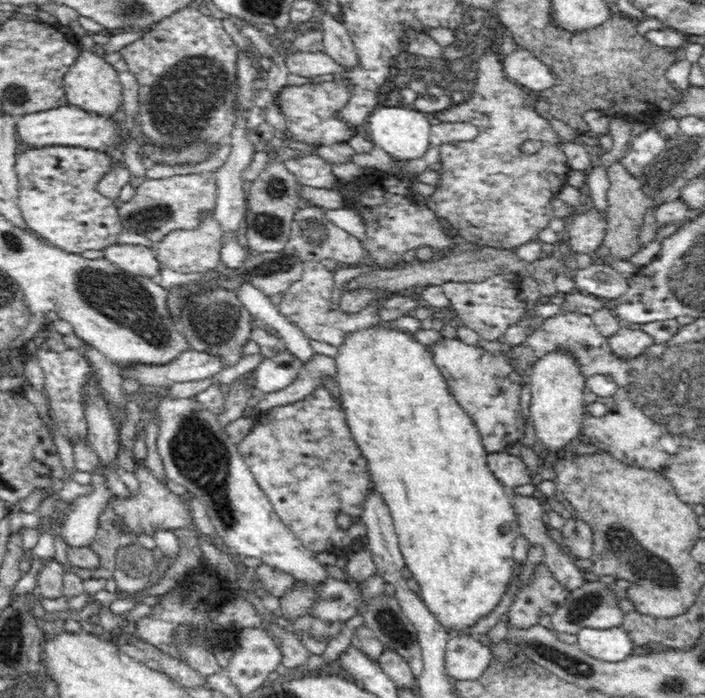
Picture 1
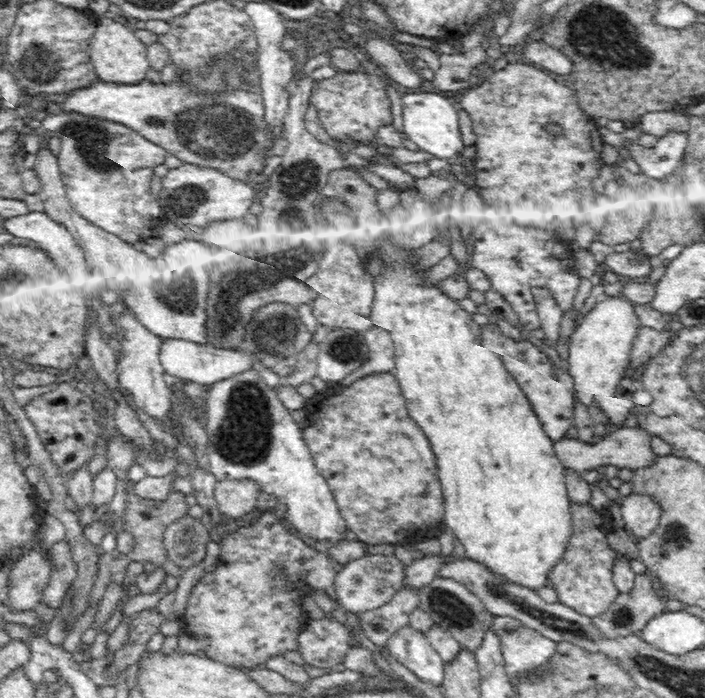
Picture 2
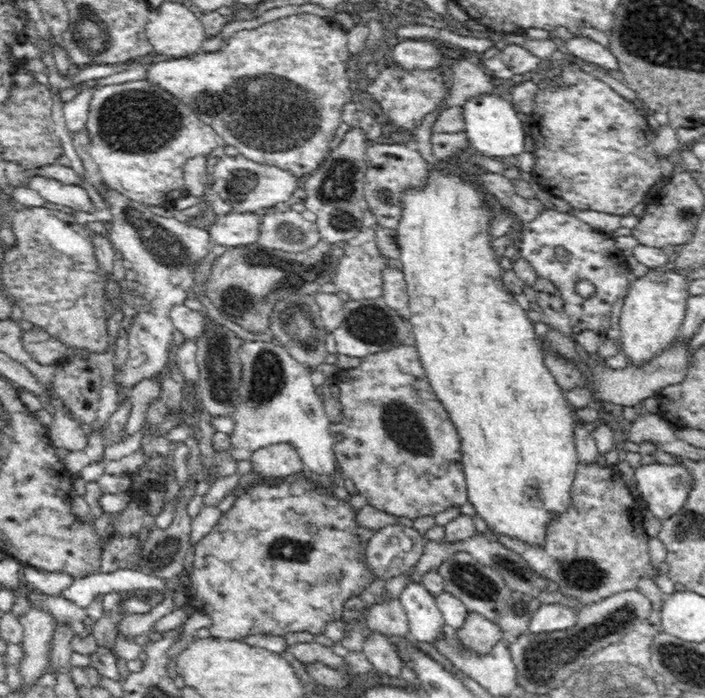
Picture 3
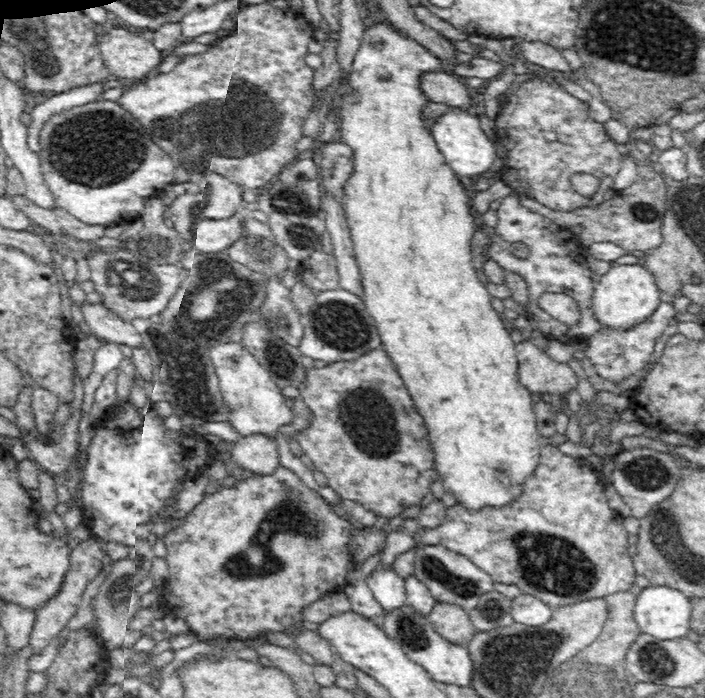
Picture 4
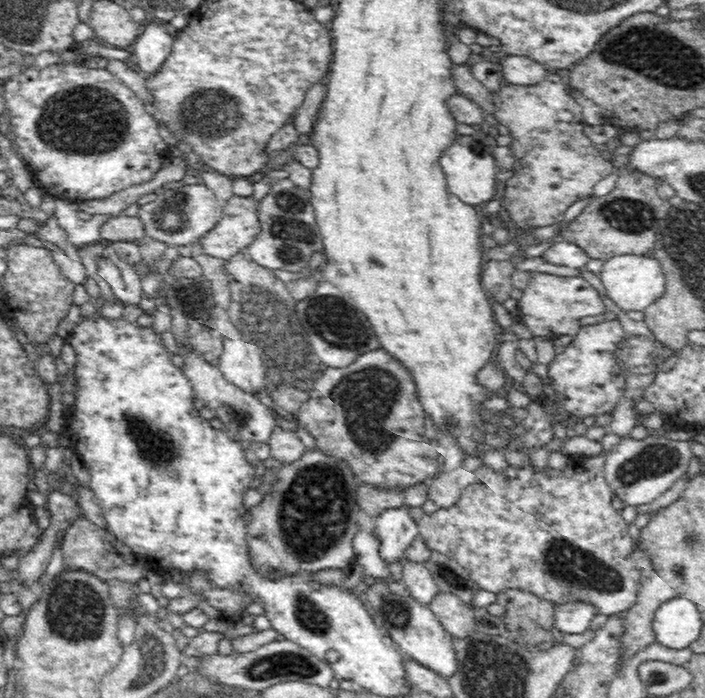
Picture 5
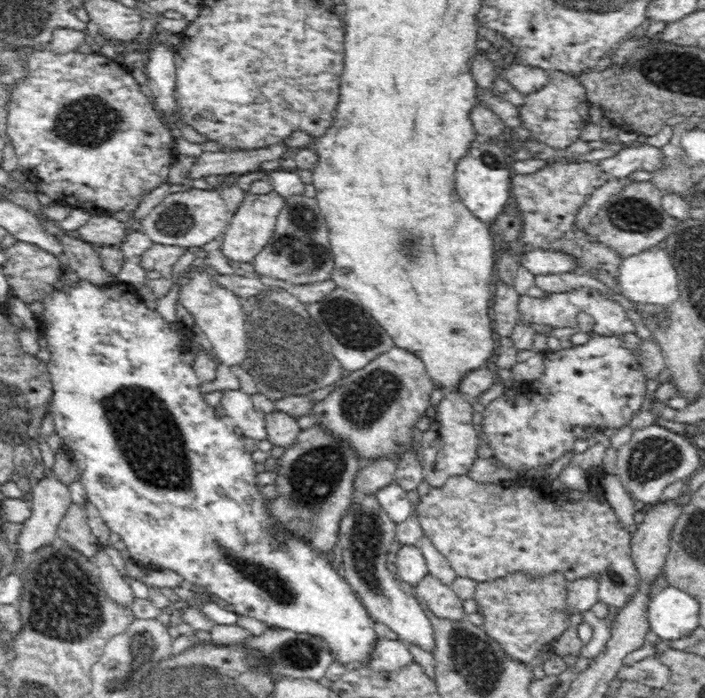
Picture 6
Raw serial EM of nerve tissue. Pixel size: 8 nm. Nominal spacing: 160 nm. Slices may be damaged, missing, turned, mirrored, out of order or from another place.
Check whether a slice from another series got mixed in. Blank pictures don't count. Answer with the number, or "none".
none

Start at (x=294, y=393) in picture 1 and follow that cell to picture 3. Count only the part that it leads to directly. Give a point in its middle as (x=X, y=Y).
(x=396, y=294)

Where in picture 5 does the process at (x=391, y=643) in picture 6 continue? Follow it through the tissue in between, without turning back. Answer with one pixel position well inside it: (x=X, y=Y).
(x=426, y=680)

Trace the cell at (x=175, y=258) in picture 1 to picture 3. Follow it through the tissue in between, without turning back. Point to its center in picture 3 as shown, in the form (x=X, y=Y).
(x=288, y=231)

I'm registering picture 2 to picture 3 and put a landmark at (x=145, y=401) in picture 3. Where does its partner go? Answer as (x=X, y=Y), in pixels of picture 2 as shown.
(x=126, y=427)

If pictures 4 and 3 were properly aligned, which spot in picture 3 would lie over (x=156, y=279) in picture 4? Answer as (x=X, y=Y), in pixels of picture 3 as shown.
(x=196, y=248)

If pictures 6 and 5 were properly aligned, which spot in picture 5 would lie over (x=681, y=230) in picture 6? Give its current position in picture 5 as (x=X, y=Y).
(x=672, y=225)

